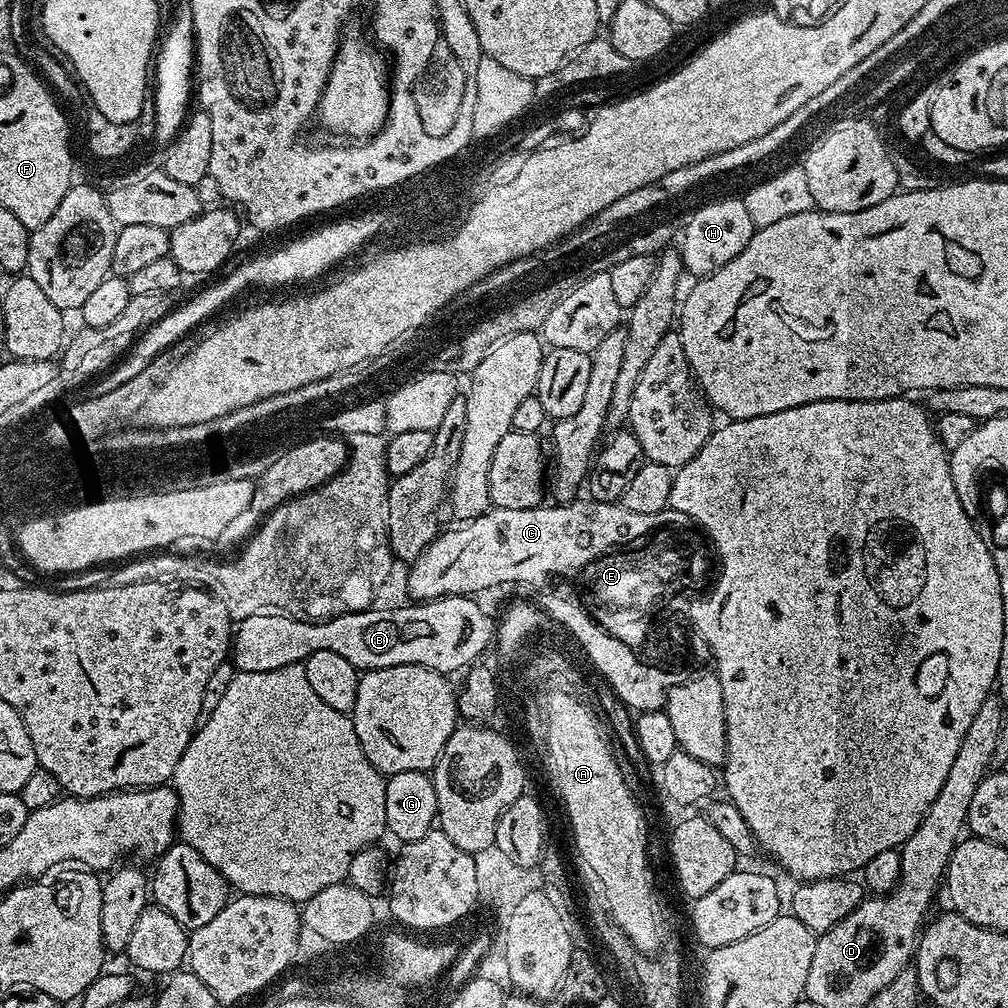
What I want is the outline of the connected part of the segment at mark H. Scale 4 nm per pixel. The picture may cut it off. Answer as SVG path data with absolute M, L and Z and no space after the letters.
M743 199L716 200L713 204L702 205L701 208L689 218L688 225L686 225L685 228L683 226L682 235L678 240L678 251L684 263L685 273L687 273L689 277L692 275L692 278L703 278L714 274L722 266L726 266L731 260L738 258L738 254L742 254L742 250L746 250L753 231L754 225L750 218L750 210L746 210Z

